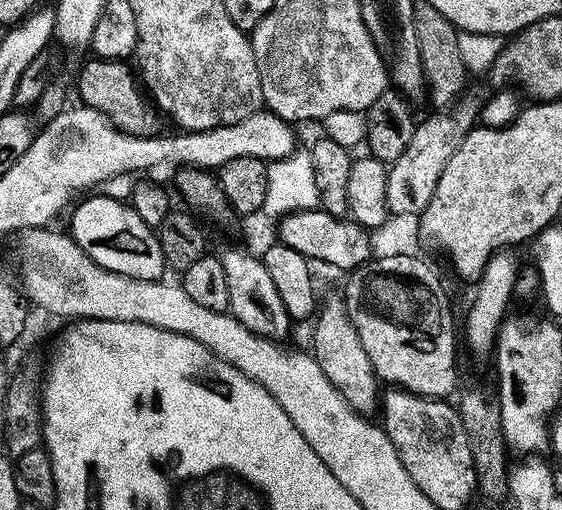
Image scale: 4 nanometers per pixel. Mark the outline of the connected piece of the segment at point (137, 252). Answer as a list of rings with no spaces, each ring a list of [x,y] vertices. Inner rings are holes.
[[[105,196],[85,198],[75,208],[68,227],[70,237],[83,253],[105,270],[144,280],[161,279],[167,265],[159,235],[145,224],[133,207],[125,201]]]

